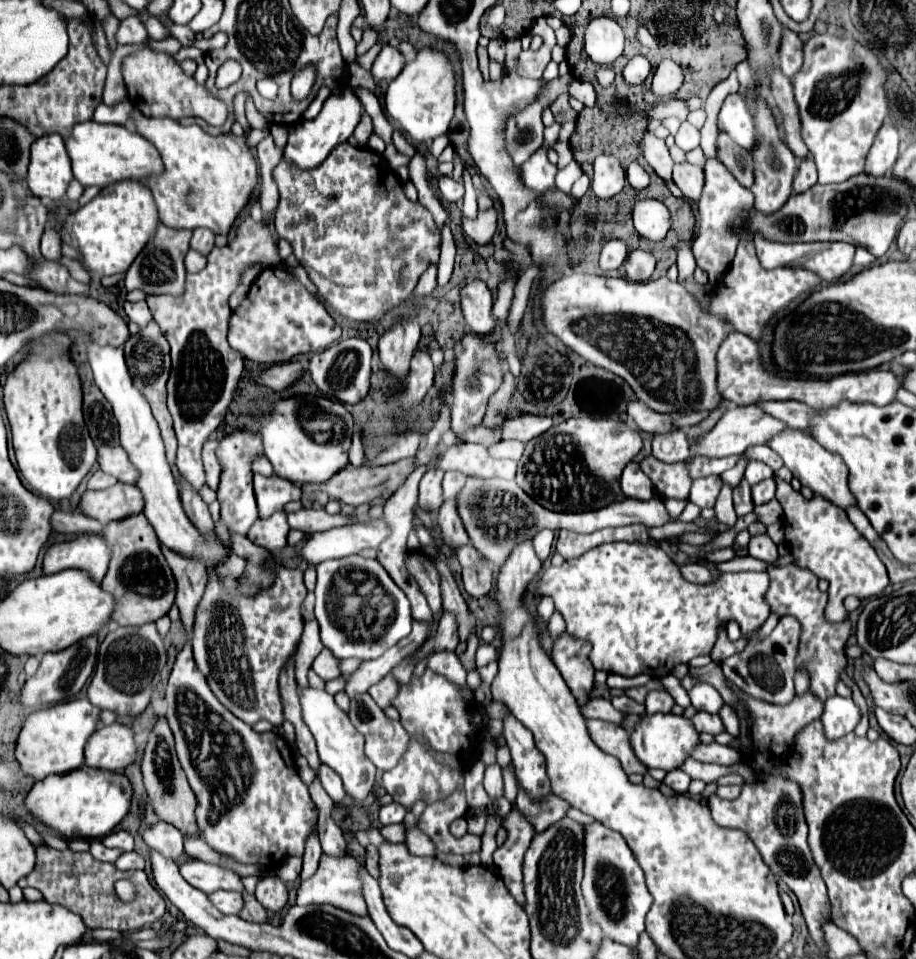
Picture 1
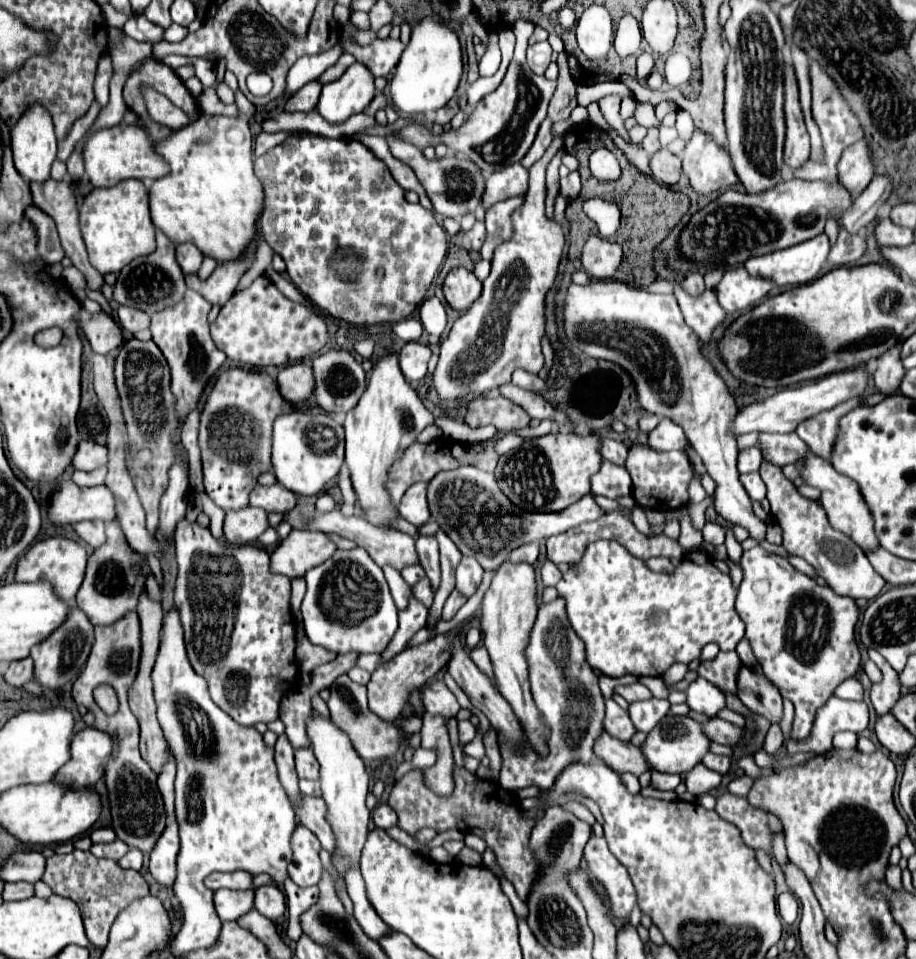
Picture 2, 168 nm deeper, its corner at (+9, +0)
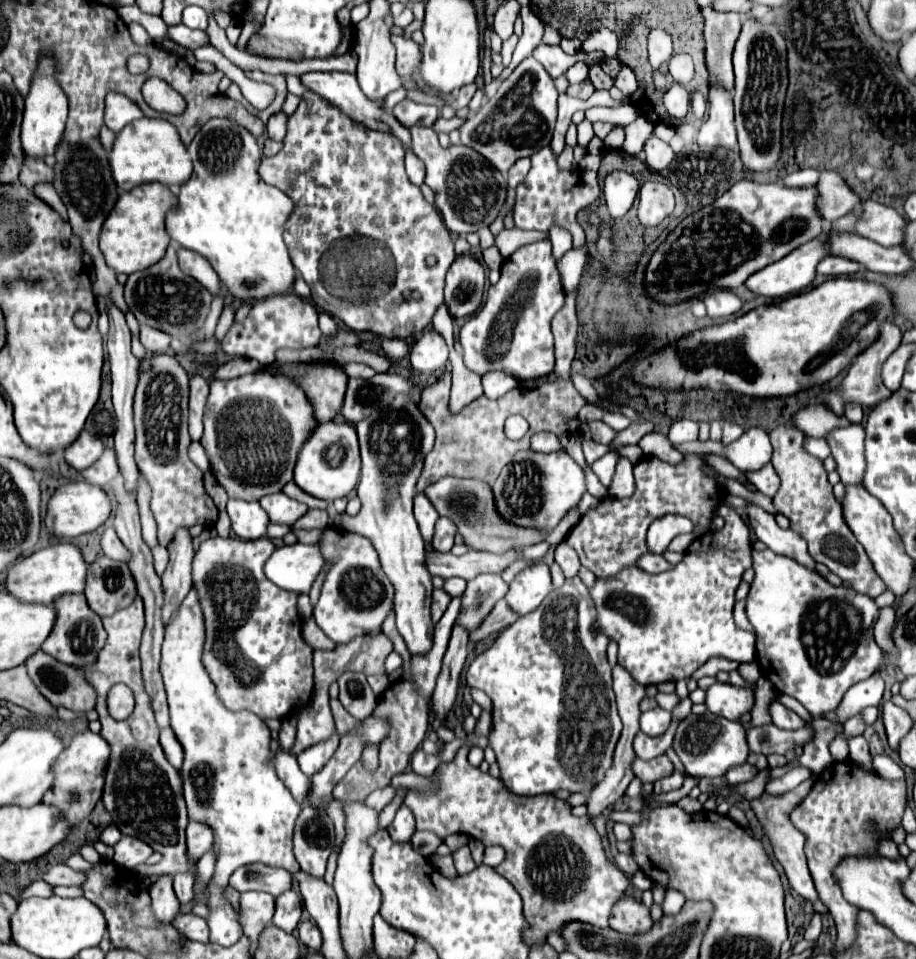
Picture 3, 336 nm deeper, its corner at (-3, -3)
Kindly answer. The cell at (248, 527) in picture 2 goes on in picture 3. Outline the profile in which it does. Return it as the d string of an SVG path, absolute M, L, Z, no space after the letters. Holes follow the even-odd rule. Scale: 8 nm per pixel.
M228 501L228 515L232 521L232 531L240 539L260 539L266 535L266 525L270 523L266 511L254 501Z

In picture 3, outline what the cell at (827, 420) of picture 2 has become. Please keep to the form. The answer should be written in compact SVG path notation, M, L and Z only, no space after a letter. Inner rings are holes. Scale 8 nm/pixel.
M861 424L834 429L826 435L832 457L838 463L838 473L844 485L862 485L866 461L864 456L865 431Z

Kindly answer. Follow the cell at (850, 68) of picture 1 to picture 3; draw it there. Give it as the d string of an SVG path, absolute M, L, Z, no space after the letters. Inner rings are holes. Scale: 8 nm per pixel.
M796 171L784 177L784 185L786 187L810 187L814 185L814 181L818 181L818 175L814 175L814 171Z

